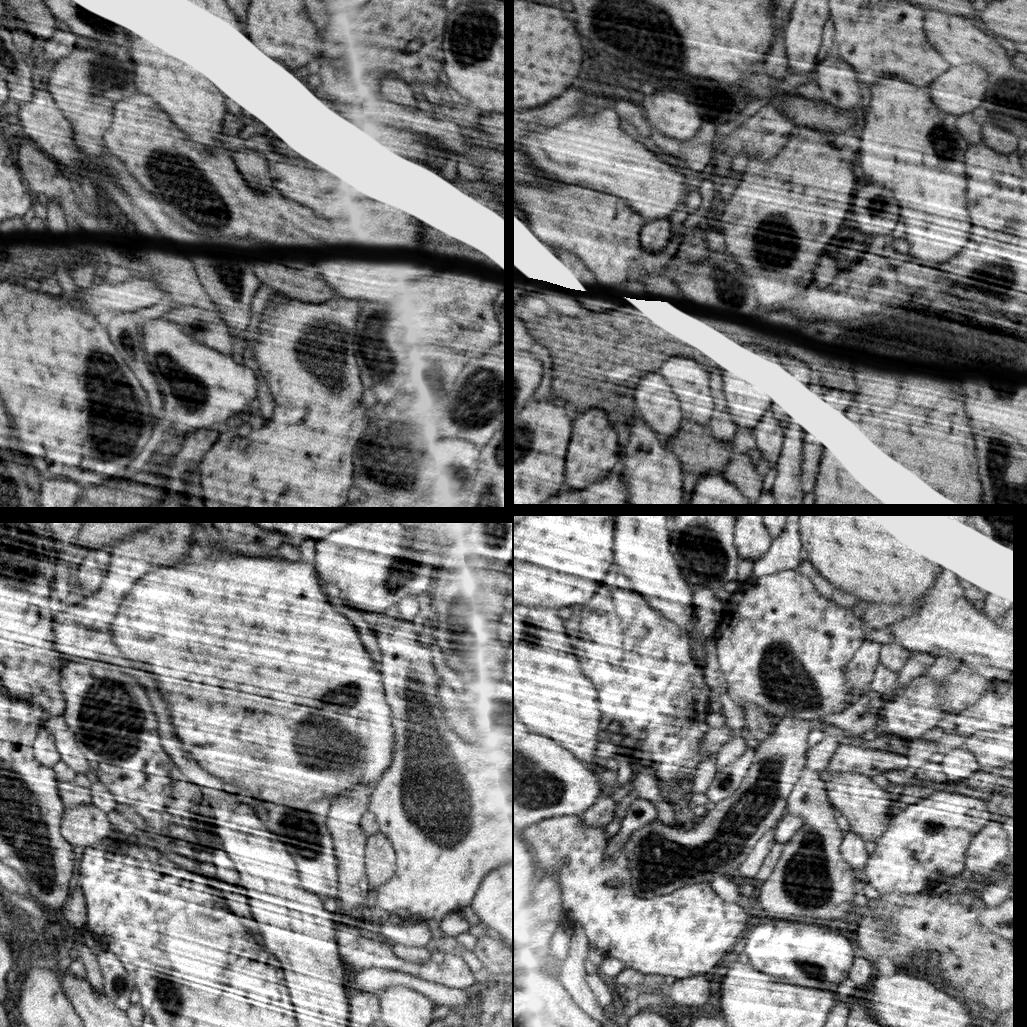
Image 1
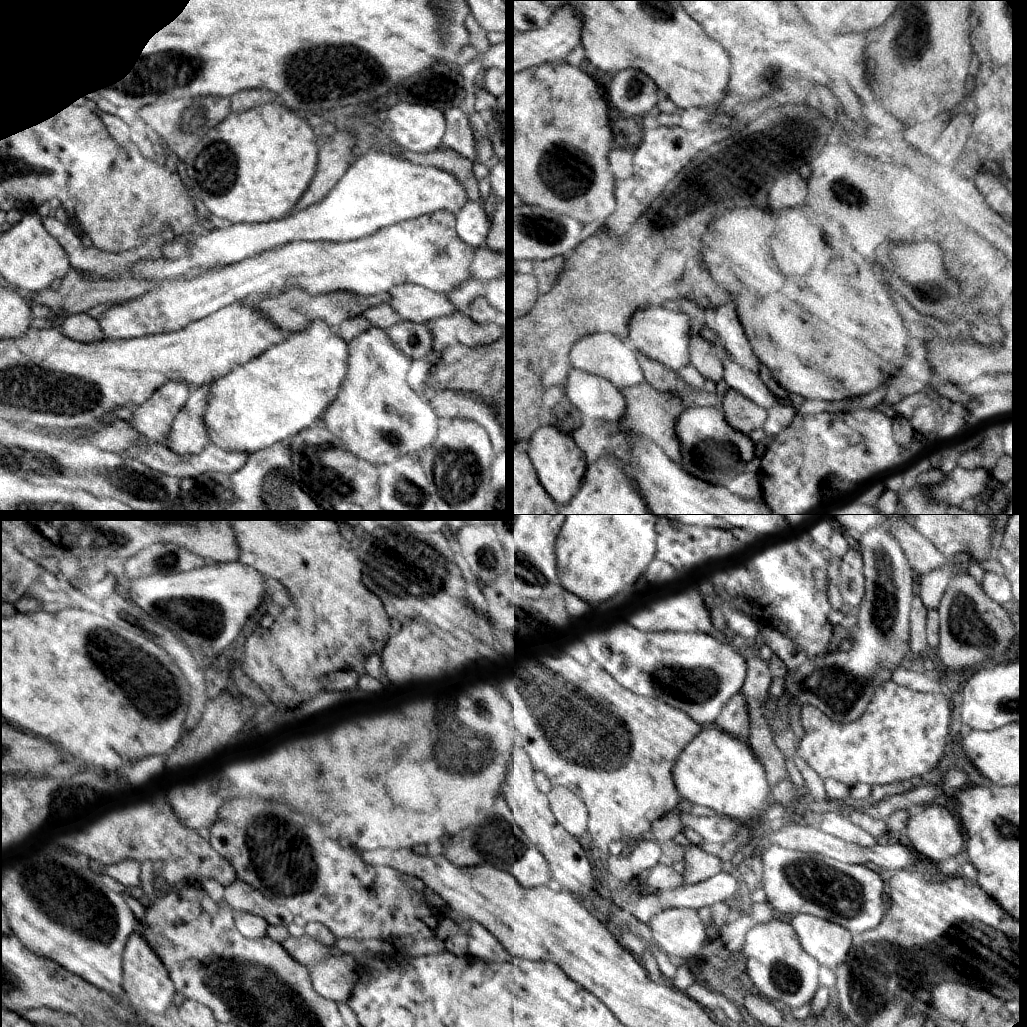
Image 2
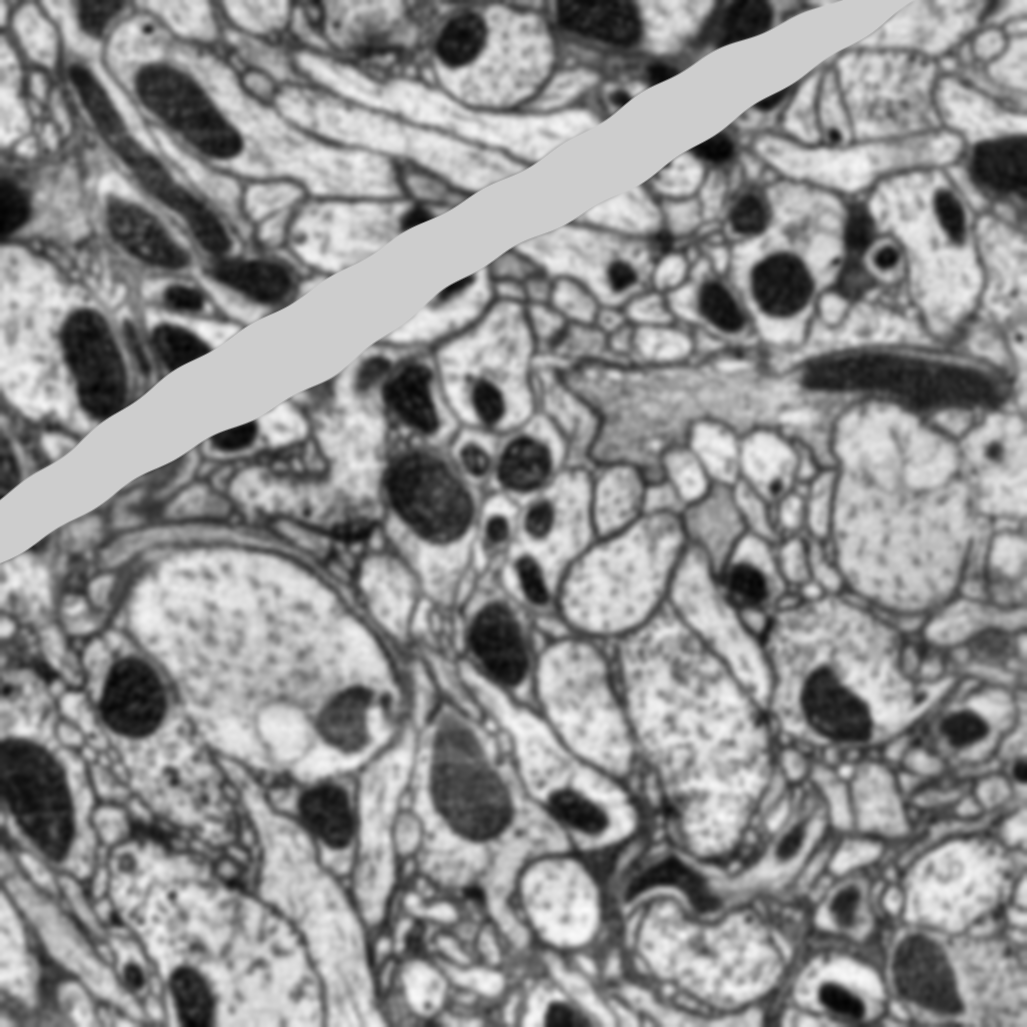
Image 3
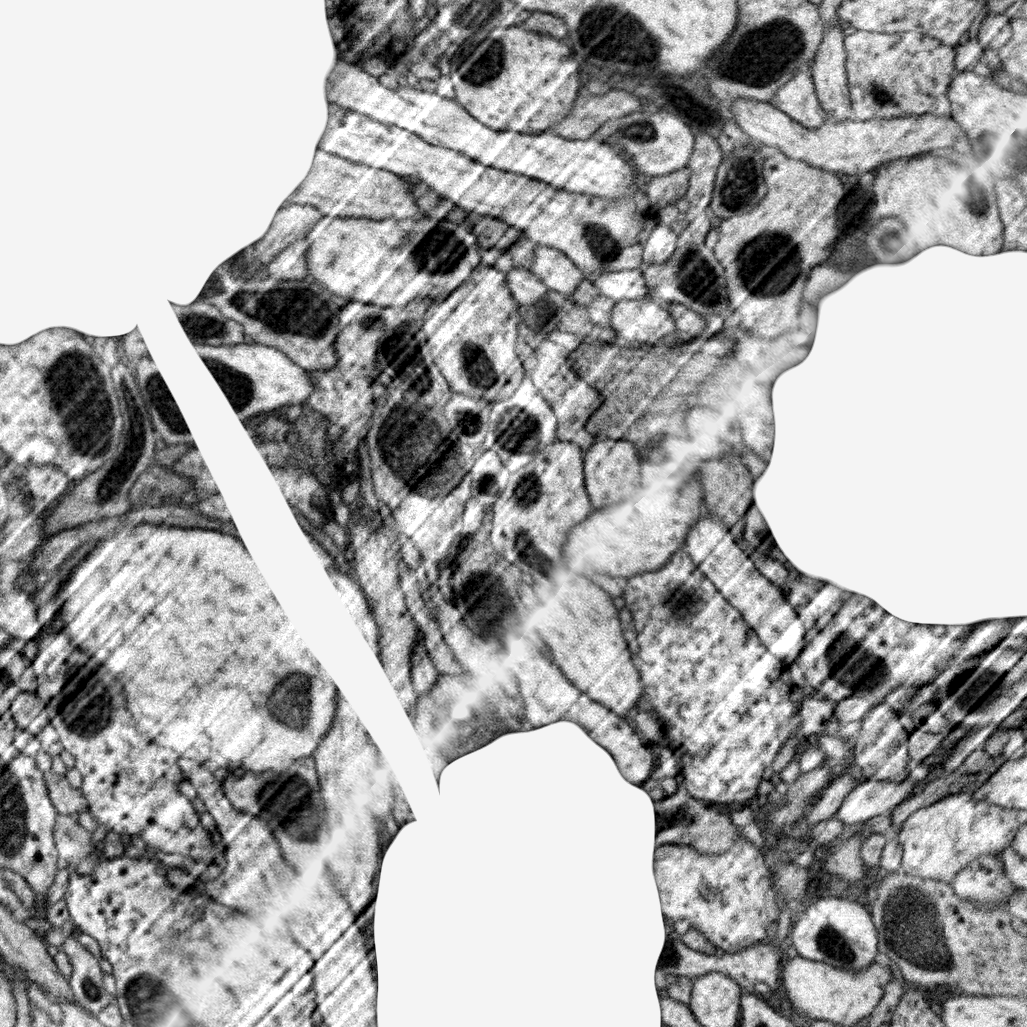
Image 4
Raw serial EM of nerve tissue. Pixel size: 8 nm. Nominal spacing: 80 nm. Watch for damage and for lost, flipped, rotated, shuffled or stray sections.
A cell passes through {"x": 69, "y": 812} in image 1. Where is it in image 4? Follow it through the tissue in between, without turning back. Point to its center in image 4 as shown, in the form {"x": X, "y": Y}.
{"x": 73, "y": 843}

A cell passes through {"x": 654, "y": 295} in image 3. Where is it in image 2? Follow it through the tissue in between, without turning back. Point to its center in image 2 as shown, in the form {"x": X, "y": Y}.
{"x": 487, "y": 265}

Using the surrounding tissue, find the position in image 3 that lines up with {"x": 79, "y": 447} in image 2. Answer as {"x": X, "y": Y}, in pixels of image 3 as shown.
{"x": 188, "y": 178}

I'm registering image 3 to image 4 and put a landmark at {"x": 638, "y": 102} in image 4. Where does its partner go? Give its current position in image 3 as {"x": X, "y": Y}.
{"x": 612, "y": 69}

